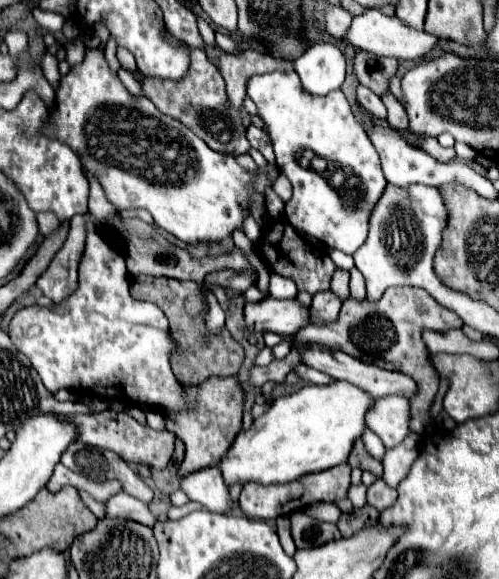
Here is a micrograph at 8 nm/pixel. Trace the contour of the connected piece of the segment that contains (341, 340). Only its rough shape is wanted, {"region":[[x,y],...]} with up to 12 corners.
{"region":[[419,287],[343,301],[337,321],[307,325],[319,343],[417,381],[411,431],[427,435],[439,373],[425,329],[465,323]]}

